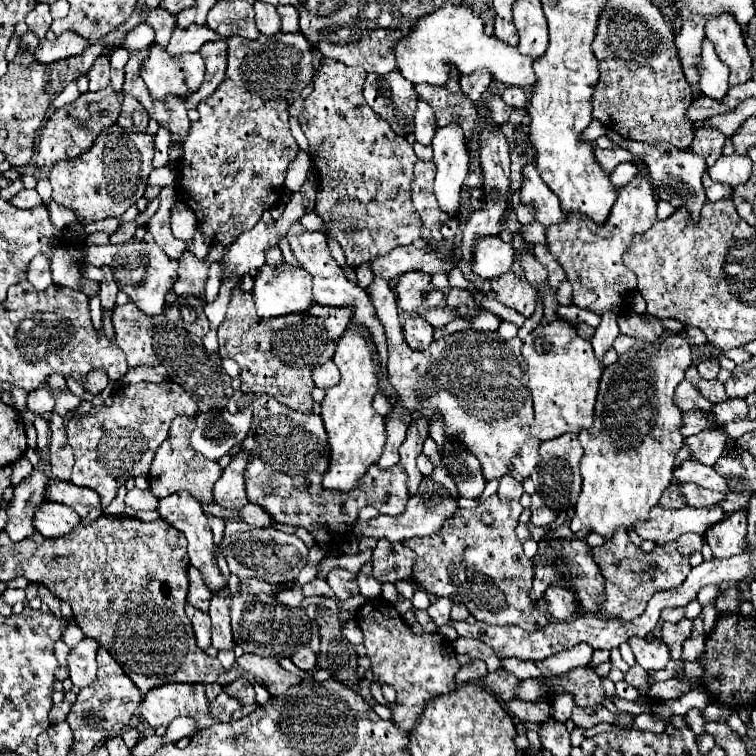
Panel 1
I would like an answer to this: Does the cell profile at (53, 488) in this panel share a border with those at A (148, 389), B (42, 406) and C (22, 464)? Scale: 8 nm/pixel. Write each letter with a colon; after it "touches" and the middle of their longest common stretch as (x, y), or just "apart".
A: touches (90, 489)
B: apart
C: apart

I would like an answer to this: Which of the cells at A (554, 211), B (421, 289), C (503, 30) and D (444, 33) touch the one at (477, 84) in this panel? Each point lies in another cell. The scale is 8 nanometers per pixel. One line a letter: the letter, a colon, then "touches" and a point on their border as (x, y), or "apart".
A: apart
B: apart
C: apart
D: touches (480, 69)

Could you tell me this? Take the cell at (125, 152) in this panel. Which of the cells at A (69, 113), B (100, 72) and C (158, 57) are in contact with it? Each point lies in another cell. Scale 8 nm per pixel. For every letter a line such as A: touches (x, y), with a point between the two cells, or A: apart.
A: touches (85, 151)
B: apart
C: apart

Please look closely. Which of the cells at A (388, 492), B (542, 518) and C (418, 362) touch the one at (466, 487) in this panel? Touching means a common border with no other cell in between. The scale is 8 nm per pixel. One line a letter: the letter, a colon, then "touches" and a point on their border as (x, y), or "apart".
A: apart
B: apart
C: touches (471, 454)

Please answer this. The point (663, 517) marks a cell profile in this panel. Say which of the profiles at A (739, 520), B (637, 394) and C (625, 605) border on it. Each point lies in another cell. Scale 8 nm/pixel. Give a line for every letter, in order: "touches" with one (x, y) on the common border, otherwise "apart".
A: touches (710, 526)
B: touches (647, 517)
C: touches (679, 537)

